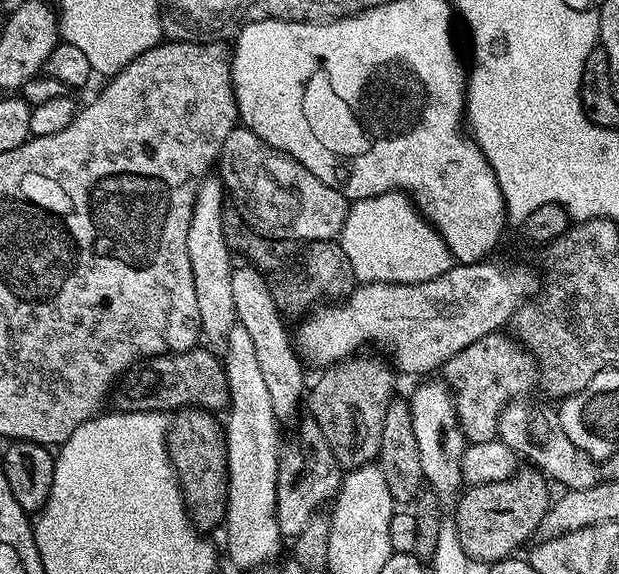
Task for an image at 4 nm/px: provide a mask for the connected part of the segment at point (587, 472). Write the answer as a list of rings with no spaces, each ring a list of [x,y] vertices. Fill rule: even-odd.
[[[518,399],[509,402],[504,411],[499,415],[497,424],[497,436],[507,447],[511,447],[518,458],[530,461],[534,470],[540,471],[550,482],[558,481],[562,490],[586,489],[595,487],[599,480],[599,465],[594,458],[587,455],[587,451],[579,451],[571,439],[567,439],[567,431],[563,431],[560,412],[549,405],[540,405],[533,399]]]

